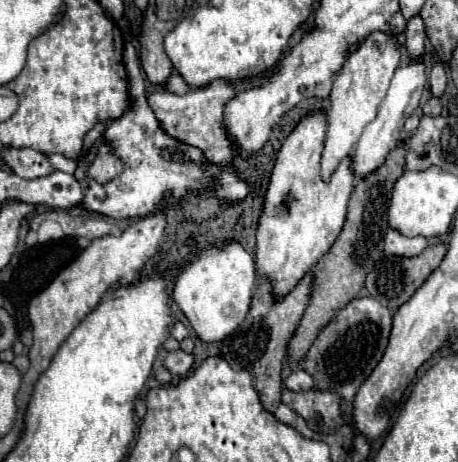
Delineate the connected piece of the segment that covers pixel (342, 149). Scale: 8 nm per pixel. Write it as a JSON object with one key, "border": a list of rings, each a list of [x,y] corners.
{"border":[[[375,31],[359,45],[355,53],[349,55],[343,69],[337,73],[331,89],[331,111],[327,113],[327,137],[321,157],[323,181],[329,181],[331,173],[337,169],[343,157],[349,157],[353,153],[365,125],[375,119],[379,111],[379,103],[383,101],[389,89],[389,81],[399,65],[399,59],[401,53],[395,39],[389,33]]]}

